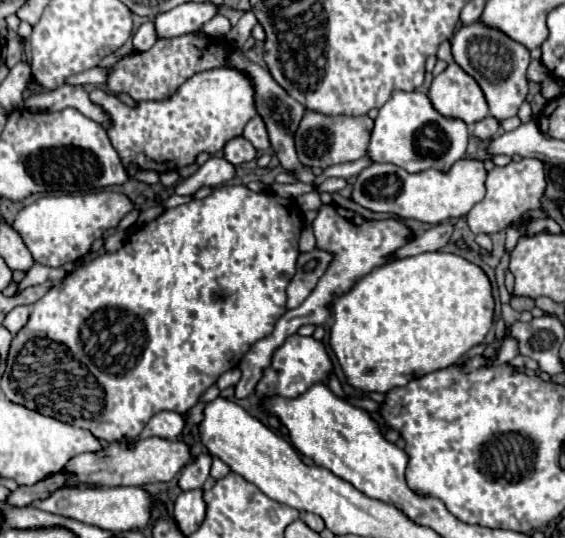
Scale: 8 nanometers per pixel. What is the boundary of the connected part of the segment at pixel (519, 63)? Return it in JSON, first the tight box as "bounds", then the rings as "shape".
{"bounds":[451,20,531,122],"shape":[[[479,20],[475,24],[461,26],[451,38],[451,46],[455,62],[469,76],[473,76],[483,88],[491,116],[495,116],[499,122],[517,116],[517,110],[529,92],[527,86],[527,66],[531,62],[529,50],[523,48],[523,44],[511,40],[507,34],[499,32],[497,28],[487,28]]]}

